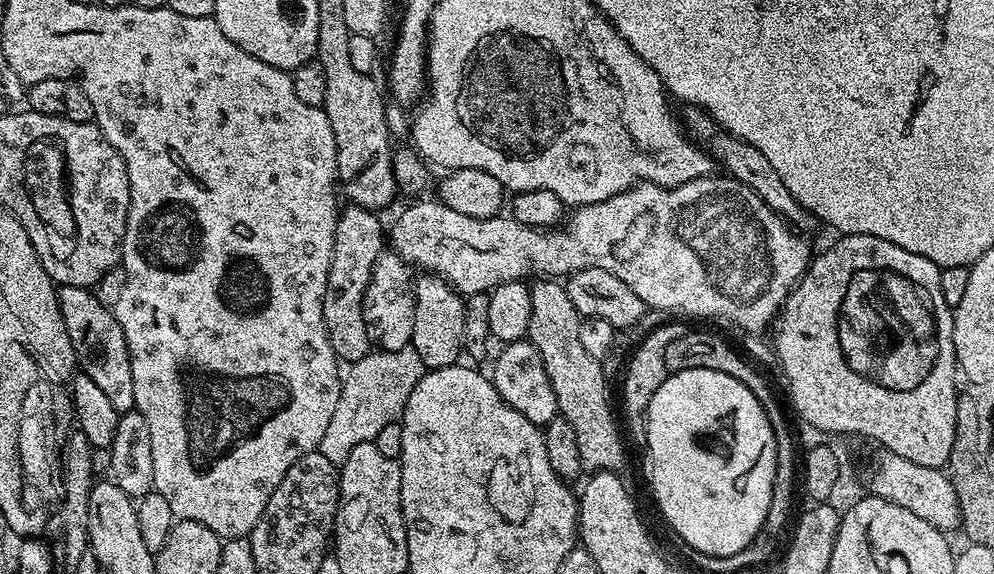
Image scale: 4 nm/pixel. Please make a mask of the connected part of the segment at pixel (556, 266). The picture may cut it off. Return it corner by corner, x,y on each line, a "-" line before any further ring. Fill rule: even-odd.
713,174
694,178
690,182
682,182
680,186
673,188
663,188
657,184
645,184
643,182
636,184
633,188
627,188
624,192
614,194
614,198
606,198
602,202
593,204
582,204
575,209
576,212
563,226
557,226
551,230
543,228
531,228
522,222
513,220
511,215
501,214
491,216
483,220
482,218
470,218
470,214
458,214
458,210
450,210
450,206
441,204
439,199
424,200
417,199
417,204
412,204
396,221
390,224
390,248
395,251
405,263
416,270
423,270
425,273
440,276
446,283
451,284
461,297
478,296
487,293
500,284
505,284
511,280
524,280
531,278
567,278
572,273
582,270
583,268
597,268
598,270
610,270
614,278
622,278
638,298
649,308
657,308
660,312
685,312
688,316
717,316
720,320
729,320
732,324
737,324
744,334
760,334
763,328
775,321
779,311
784,307
784,302
792,292
792,287
800,281
807,270
809,263
814,255
814,249
807,244
805,237
797,232
792,225
778,215
750,186
746,186
740,180
733,180
727,174

